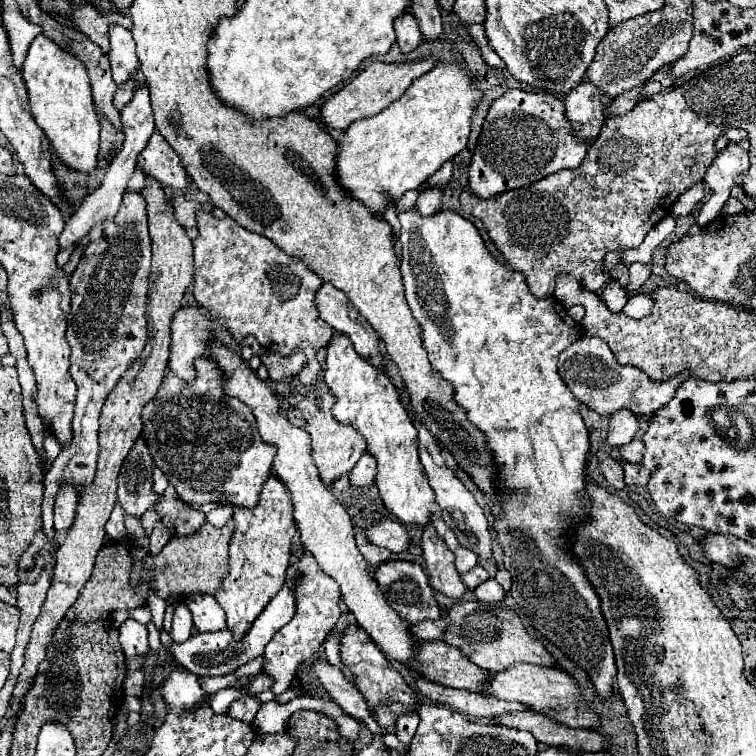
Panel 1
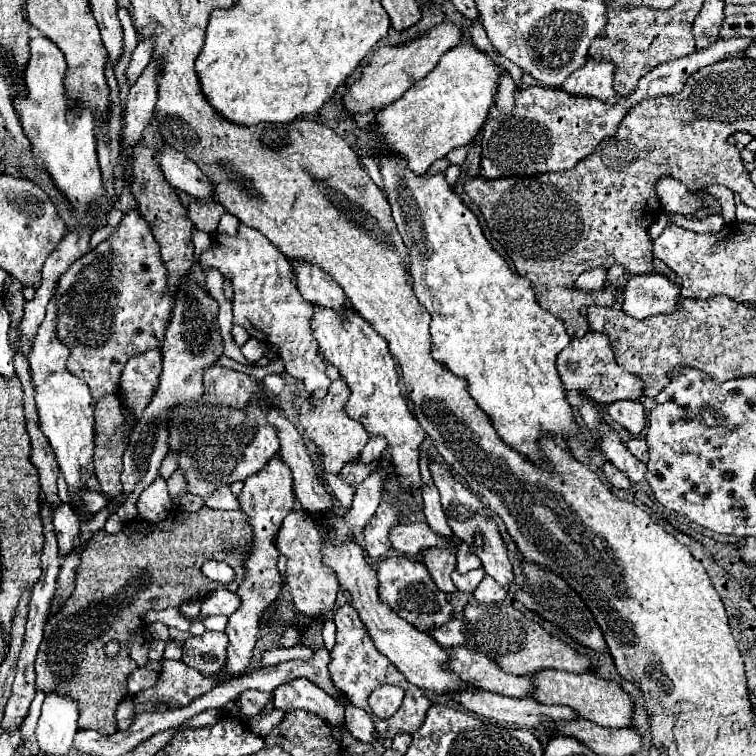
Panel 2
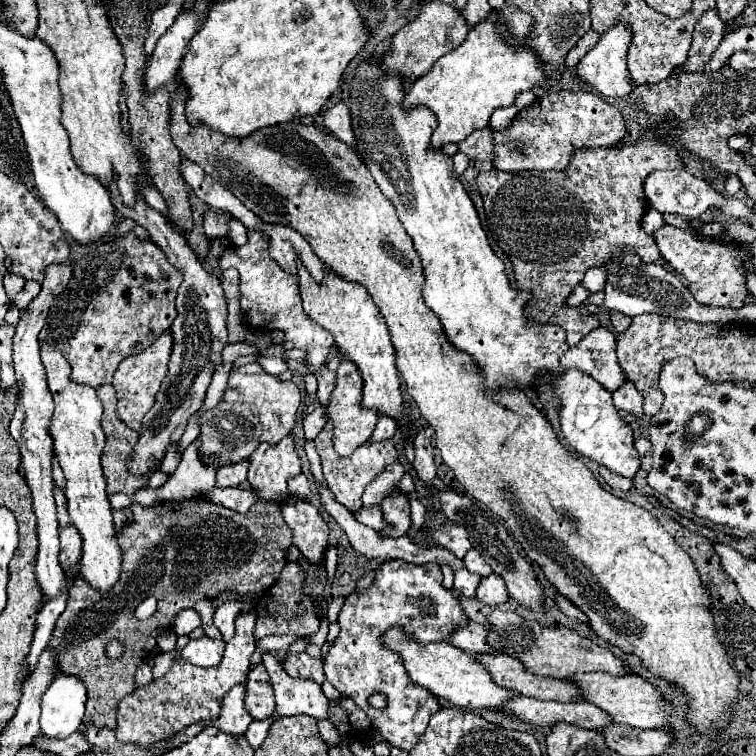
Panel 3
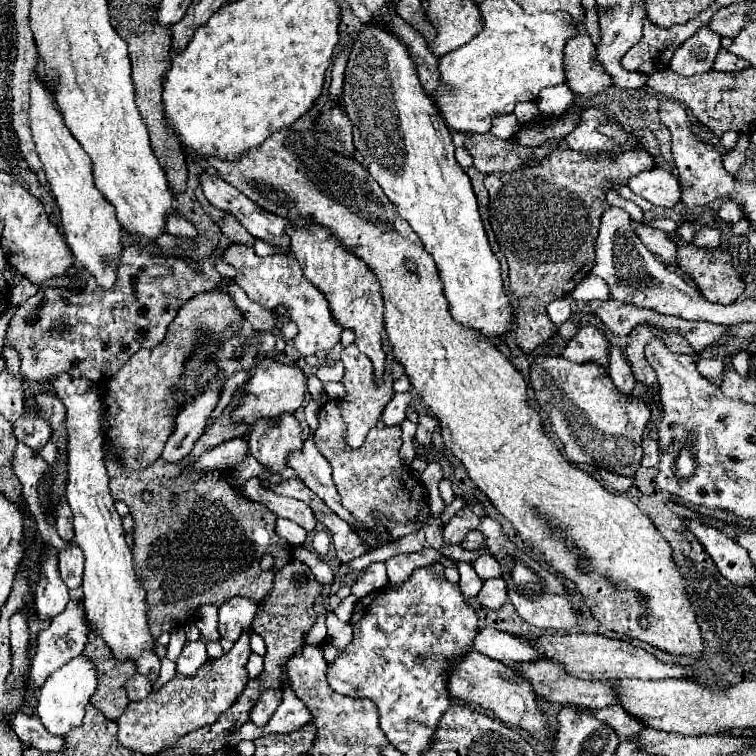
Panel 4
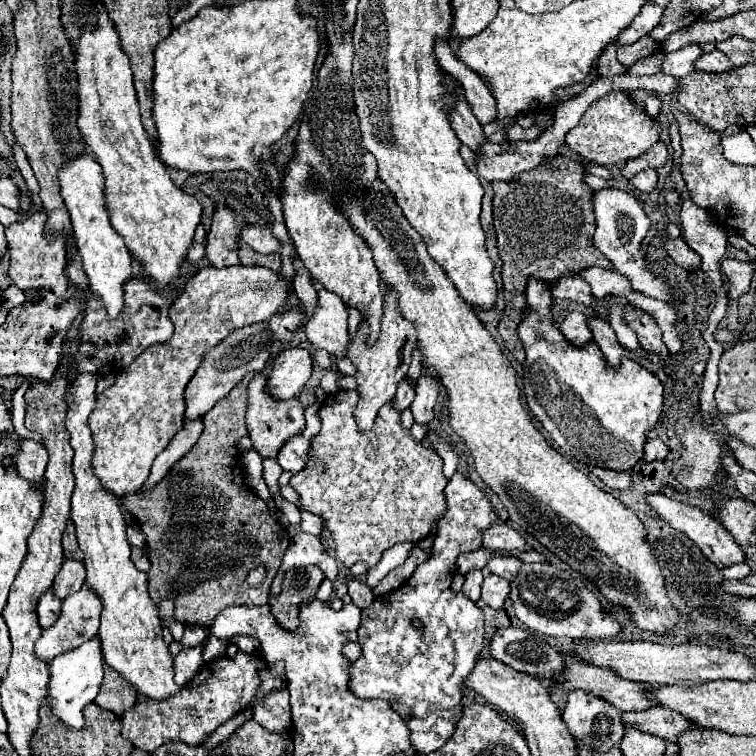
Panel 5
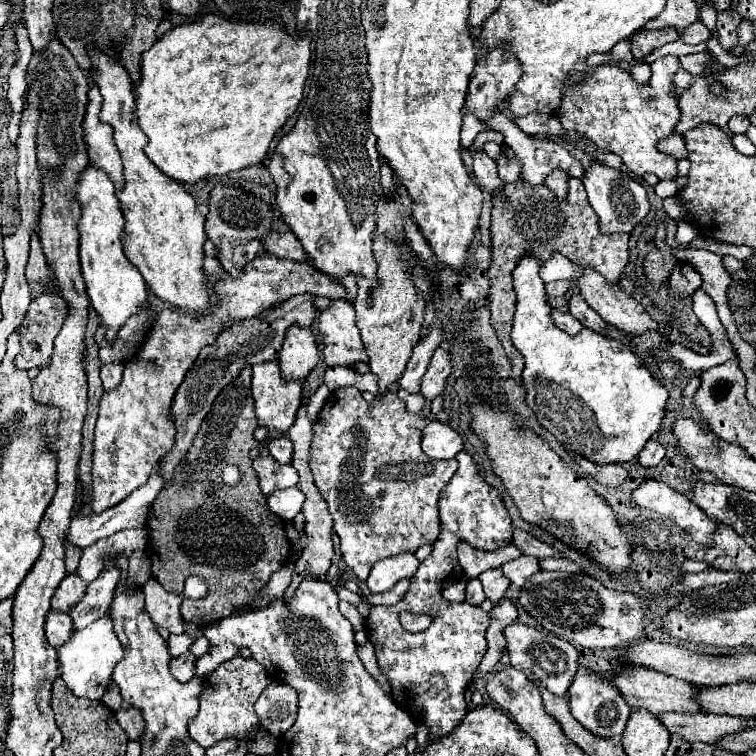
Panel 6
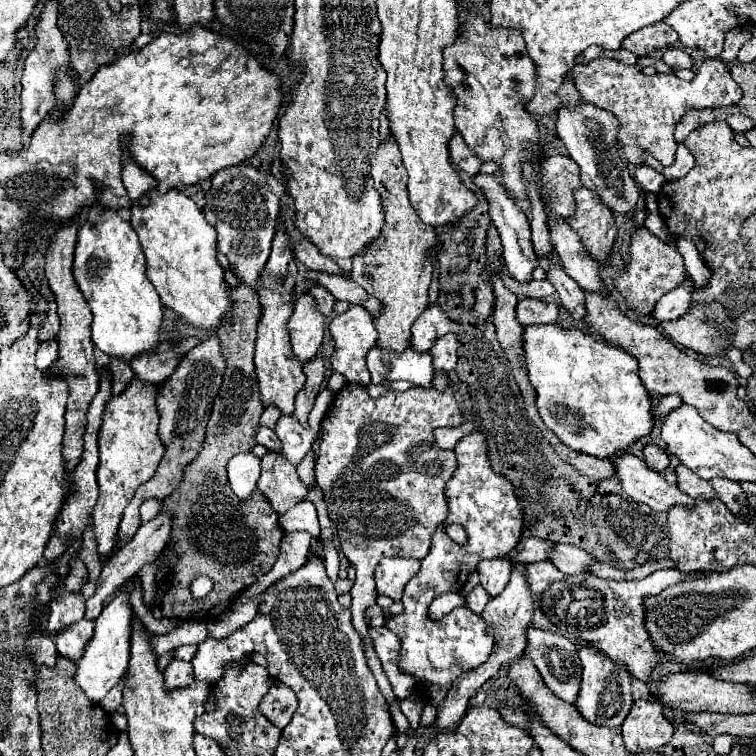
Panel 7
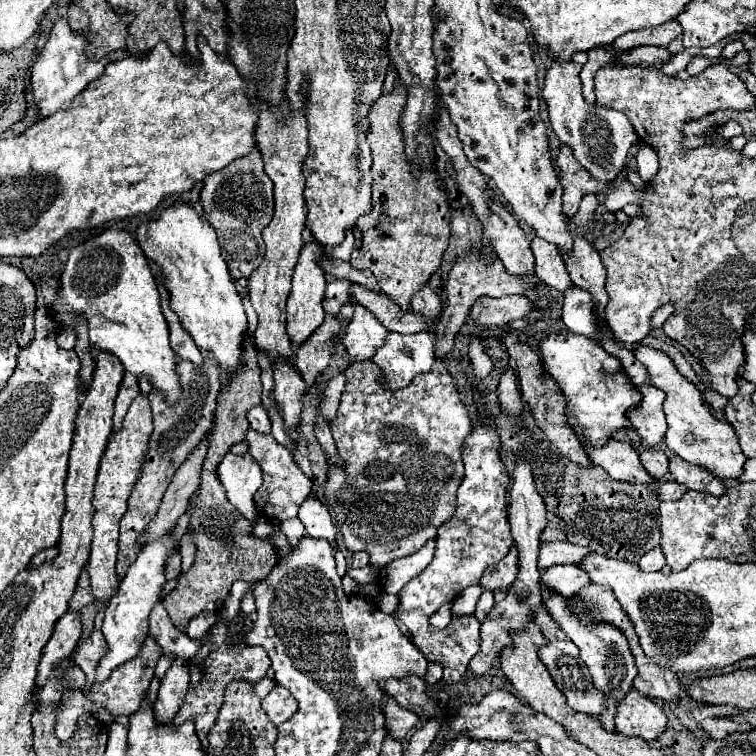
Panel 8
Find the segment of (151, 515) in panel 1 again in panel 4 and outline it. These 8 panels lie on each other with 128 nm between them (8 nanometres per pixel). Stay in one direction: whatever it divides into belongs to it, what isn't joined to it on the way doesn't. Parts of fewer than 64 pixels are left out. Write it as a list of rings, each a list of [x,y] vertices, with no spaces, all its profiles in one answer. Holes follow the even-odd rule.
[[[214,382],[210,388],[206,388],[202,394],[198,394],[182,408],[176,420],[176,428],[164,446],[162,452],[164,460],[178,462],[186,458],[186,454],[190,454],[196,440],[204,434],[206,422],[218,404],[218,398],[220,398],[220,384]]]

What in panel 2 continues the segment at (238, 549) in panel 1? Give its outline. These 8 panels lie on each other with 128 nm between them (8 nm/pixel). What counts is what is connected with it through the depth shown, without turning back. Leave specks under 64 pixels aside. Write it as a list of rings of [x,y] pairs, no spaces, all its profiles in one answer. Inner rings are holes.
[[[280,456],[270,458],[270,462],[266,462],[266,466],[260,472],[246,478],[242,494],[238,500],[240,500],[244,514],[248,514],[248,520],[252,522],[254,548],[252,548],[252,552],[244,564],[246,566],[246,578],[244,578],[244,582],[240,582],[240,588],[236,592],[242,598],[242,604],[230,616],[228,626],[226,626],[226,634],[230,638],[230,646],[226,652],[226,664],[250,662],[252,650],[254,650],[254,626],[260,624],[262,610],[276,600],[276,596],[280,594],[280,588],[282,588],[282,578],[280,578],[278,568],[276,568],[278,550],[274,546],[274,538],[276,538],[276,532],[280,530],[286,514],[296,508],[290,466],[284,464]],[[262,598],[272,598],[272,600],[262,600]]]

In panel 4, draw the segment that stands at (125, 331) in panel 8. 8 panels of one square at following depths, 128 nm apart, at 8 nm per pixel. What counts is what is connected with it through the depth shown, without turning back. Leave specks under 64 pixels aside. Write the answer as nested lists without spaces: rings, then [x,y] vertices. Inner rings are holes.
[[[32,82],[30,88],[30,128],[36,144],[36,152],[48,174],[52,196],[60,206],[62,224],[68,236],[74,258],[86,268],[98,282],[98,286],[110,290],[116,284],[116,262],[122,256],[122,228],[114,218],[114,208],[106,204],[106,198],[94,186],[92,160],[82,150],[80,142],[64,126],[64,118],[56,112],[56,106],[40,82]]]

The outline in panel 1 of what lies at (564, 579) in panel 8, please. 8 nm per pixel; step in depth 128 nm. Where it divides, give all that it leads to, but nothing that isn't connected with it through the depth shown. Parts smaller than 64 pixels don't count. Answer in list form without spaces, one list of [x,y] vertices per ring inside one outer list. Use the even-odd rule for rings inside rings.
[[[334,332],[326,346],[324,382],[338,398],[332,410],[334,418],[338,418],[338,422],[352,424],[366,438],[368,452],[374,454],[378,460],[376,486],[380,490],[386,510],[404,524],[424,526],[428,522],[434,522],[436,532],[444,538],[444,542],[456,556],[456,570],[460,574],[472,570],[478,564],[478,558],[454,538],[454,532],[440,518],[434,490],[430,488],[428,478],[418,462],[418,430],[414,428],[408,412],[402,408],[400,394],[392,384],[390,376],[384,370],[378,370],[370,360],[362,358],[354,350],[354,344],[346,334]]]

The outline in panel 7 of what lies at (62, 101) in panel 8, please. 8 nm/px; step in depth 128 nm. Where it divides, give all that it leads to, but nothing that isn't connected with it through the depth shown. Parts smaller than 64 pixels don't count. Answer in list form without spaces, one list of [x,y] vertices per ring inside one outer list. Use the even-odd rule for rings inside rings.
[[[48,2],[46,10],[42,10],[38,16],[36,48],[26,58],[22,76],[22,128],[26,134],[32,134],[36,126],[48,116],[48,112],[58,106],[58,98],[54,94],[54,74],[58,68],[70,68],[70,46],[66,44],[64,36],[56,26],[56,16],[58,16],[56,2]]]

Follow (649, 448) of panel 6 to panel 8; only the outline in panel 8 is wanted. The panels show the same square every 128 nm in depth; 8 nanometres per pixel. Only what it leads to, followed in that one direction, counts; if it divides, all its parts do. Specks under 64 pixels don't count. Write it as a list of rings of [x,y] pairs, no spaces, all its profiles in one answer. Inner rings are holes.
[[[646,450],[640,454],[640,460],[654,480],[660,480],[668,474],[668,456],[662,450]]]

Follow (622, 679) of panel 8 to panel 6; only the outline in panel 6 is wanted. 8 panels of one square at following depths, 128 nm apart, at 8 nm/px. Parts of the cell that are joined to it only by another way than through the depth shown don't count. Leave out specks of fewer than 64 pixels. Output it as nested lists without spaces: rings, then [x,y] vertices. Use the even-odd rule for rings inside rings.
[[[578,668],[574,682],[568,690],[570,694],[570,710],[572,716],[590,732],[598,734],[598,736],[616,736],[622,734],[628,722],[628,716],[632,712],[630,704],[622,698],[622,692],[614,686],[614,682],[610,682],[610,678],[602,676],[600,672],[592,670],[592,668]]]

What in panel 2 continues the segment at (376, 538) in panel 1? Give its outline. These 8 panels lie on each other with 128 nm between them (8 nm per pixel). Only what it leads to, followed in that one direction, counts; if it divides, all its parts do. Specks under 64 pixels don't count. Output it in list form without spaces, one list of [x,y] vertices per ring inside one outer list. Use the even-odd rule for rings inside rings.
[[[414,522],[414,524],[398,524],[390,530],[390,542],[394,550],[416,556],[424,548],[446,548],[458,552],[462,540],[456,536],[442,538],[438,532],[434,532],[426,522]]]

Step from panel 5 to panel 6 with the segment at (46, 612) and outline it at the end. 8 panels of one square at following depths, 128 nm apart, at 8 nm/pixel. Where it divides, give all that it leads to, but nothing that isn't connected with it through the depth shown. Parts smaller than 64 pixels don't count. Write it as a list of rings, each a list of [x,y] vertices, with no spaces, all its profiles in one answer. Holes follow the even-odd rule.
[[[50,612],[46,618],[46,636],[50,646],[60,648],[64,642],[68,642],[74,634],[74,624],[68,614],[54,614]]]

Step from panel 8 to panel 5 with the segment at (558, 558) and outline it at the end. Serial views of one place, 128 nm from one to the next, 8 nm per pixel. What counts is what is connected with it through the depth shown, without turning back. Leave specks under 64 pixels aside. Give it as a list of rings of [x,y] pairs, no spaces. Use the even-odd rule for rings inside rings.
[[[478,548],[478,550],[474,550],[474,552],[464,552],[464,554],[460,554],[458,556],[458,570],[462,572],[462,574],[468,574],[470,570],[482,570],[486,564],[488,564],[488,560],[490,558],[494,558],[496,554],[494,554],[494,550],[490,550],[490,548]]]

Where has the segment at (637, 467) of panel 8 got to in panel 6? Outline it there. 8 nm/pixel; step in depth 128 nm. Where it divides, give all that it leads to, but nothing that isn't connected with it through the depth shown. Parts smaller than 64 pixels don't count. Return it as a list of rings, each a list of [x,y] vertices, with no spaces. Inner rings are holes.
[[[650,478],[644,480],[634,492],[632,498],[638,506],[654,510],[660,516],[670,518],[676,526],[690,532],[692,540],[702,546],[710,546],[710,534],[716,528],[716,522],[708,518],[706,512],[702,512],[692,500],[688,500],[684,494],[676,492],[662,480]]]

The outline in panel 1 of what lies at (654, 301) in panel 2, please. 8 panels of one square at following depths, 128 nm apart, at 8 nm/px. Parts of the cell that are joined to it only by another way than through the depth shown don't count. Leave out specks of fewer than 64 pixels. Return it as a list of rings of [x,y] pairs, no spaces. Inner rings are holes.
[[[640,292],[636,296],[632,296],[626,306],[624,306],[624,314],[630,316],[630,318],[646,318],[650,312],[652,312],[652,306],[654,306],[654,298],[650,296],[650,292]]]

